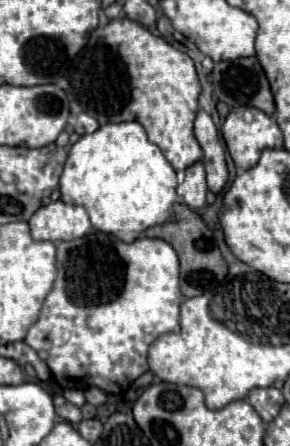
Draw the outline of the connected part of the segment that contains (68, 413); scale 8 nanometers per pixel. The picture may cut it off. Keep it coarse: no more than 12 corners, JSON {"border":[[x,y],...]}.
{"border":[[53,396],[61,420],[79,424],[81,410],[63,396]]}

